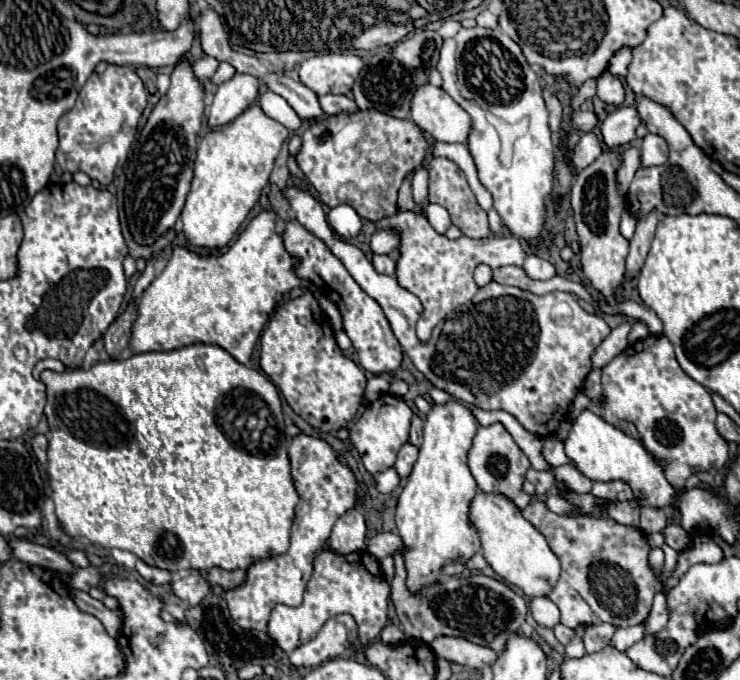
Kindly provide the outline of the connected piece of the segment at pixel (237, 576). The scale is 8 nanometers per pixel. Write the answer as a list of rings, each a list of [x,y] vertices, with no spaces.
[[[213,567],[207,575],[209,583],[211,585],[219,585],[223,591],[231,591],[231,589],[237,589],[245,583],[245,571],[237,569],[237,571],[225,571],[225,569],[217,569]]]

